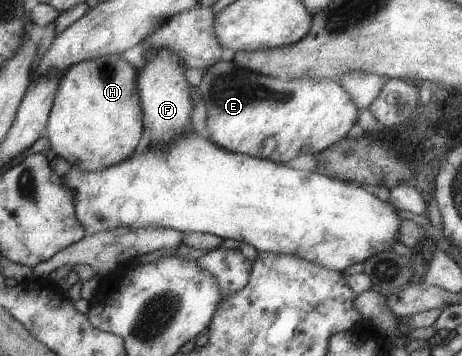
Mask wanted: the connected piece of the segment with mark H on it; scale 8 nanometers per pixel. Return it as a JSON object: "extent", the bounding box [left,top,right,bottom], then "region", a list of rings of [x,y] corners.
{"extent":[46,54,145,172],"region":[[[123,54],[84,60],[69,67],[60,77],[48,118],[46,137],[51,142],[51,150],[85,172],[95,172],[127,160],[134,155],[145,128],[139,93],[138,69],[128,63]]]}

